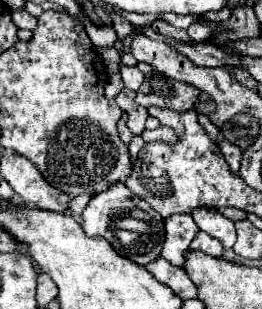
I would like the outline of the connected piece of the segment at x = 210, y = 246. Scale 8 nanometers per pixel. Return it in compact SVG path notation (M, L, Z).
M198 232L196 234L196 238L190 244L190 250L194 250L194 252L200 250L200 252L204 252L208 256L222 256L222 252L224 252L220 242L214 240L212 236L206 236L206 232Z

